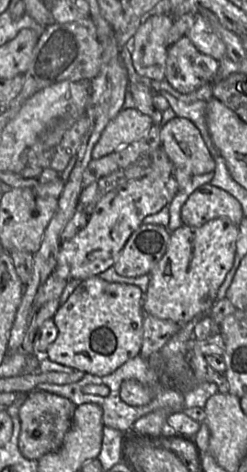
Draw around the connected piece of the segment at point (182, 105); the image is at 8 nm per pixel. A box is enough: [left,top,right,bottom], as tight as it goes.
[167,94,219,156]

